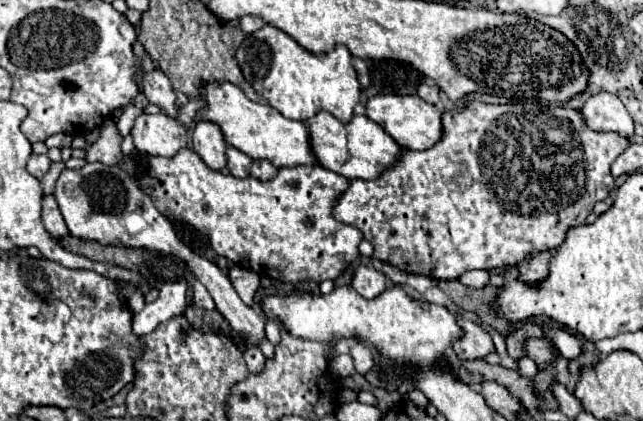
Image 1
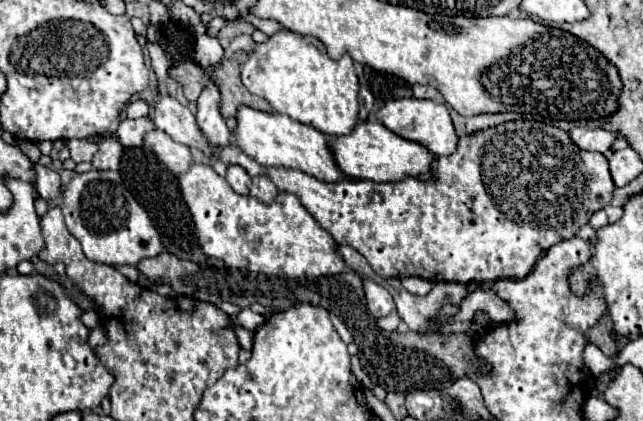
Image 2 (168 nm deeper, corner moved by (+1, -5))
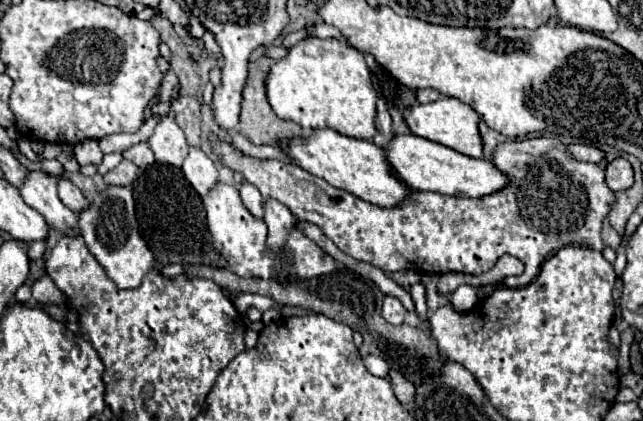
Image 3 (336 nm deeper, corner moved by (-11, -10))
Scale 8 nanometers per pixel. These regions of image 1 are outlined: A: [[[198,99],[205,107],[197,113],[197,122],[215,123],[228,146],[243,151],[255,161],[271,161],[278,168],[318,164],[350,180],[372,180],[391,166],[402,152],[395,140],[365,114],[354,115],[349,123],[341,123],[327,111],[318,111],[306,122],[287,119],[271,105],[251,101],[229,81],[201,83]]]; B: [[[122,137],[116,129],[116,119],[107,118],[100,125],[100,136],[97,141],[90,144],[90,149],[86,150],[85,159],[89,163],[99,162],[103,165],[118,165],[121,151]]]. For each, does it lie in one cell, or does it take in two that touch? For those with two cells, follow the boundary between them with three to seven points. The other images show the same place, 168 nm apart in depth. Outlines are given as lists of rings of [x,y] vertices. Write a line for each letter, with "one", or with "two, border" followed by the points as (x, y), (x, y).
A: two, border (306, 122), (308, 145), (316, 163)
B: one

